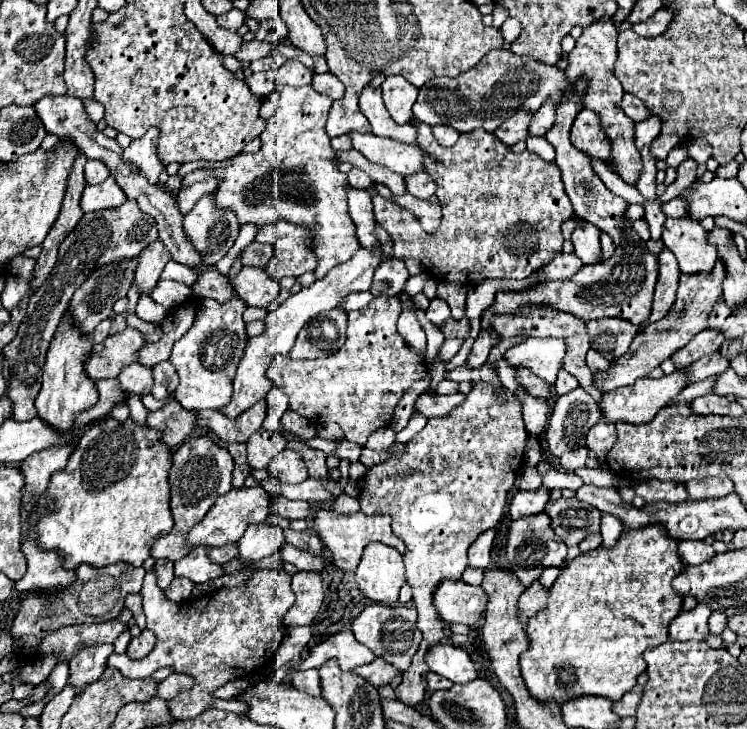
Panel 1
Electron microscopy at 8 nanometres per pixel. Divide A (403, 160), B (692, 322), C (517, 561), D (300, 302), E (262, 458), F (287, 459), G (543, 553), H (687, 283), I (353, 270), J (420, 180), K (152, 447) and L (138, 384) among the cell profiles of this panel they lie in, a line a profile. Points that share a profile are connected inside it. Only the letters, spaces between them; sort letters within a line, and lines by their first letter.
A
B H
C G
D I
E
F
J
K
L

